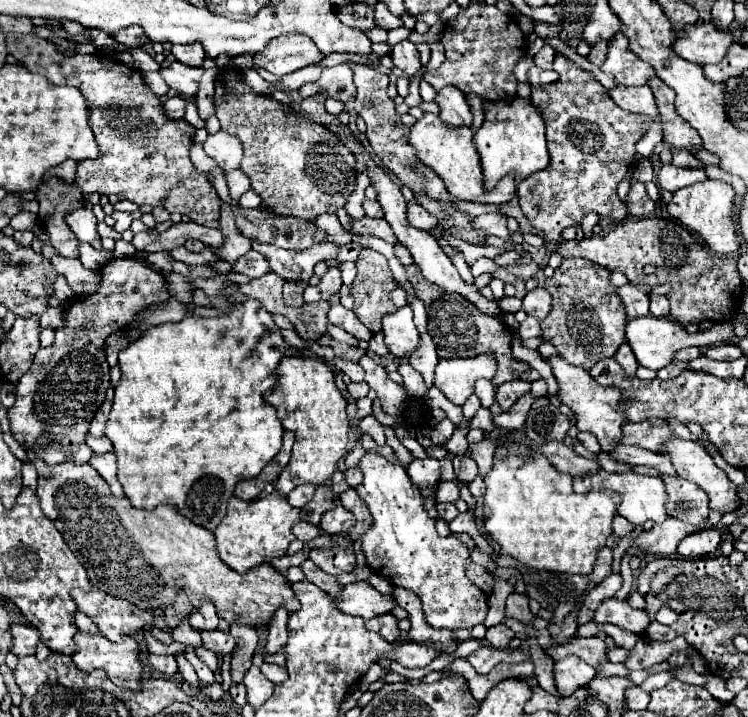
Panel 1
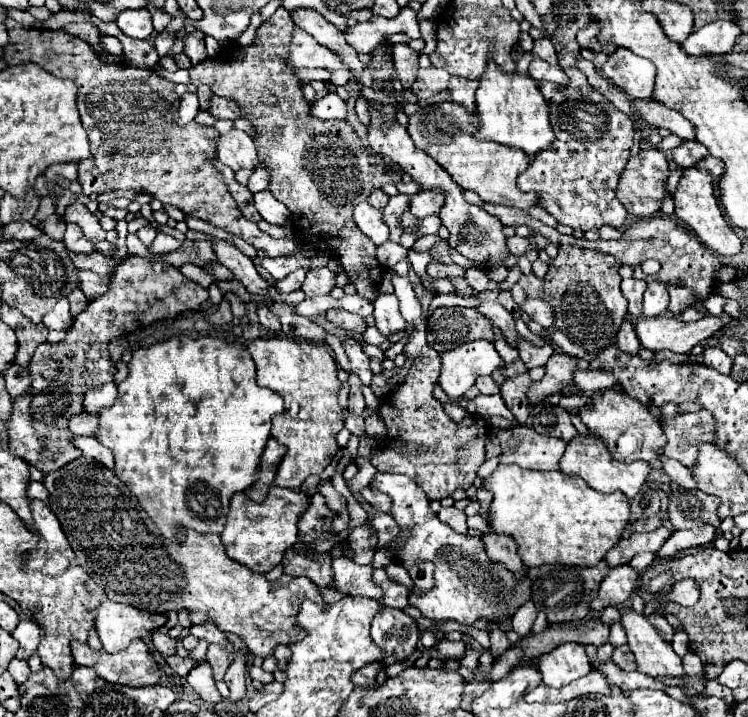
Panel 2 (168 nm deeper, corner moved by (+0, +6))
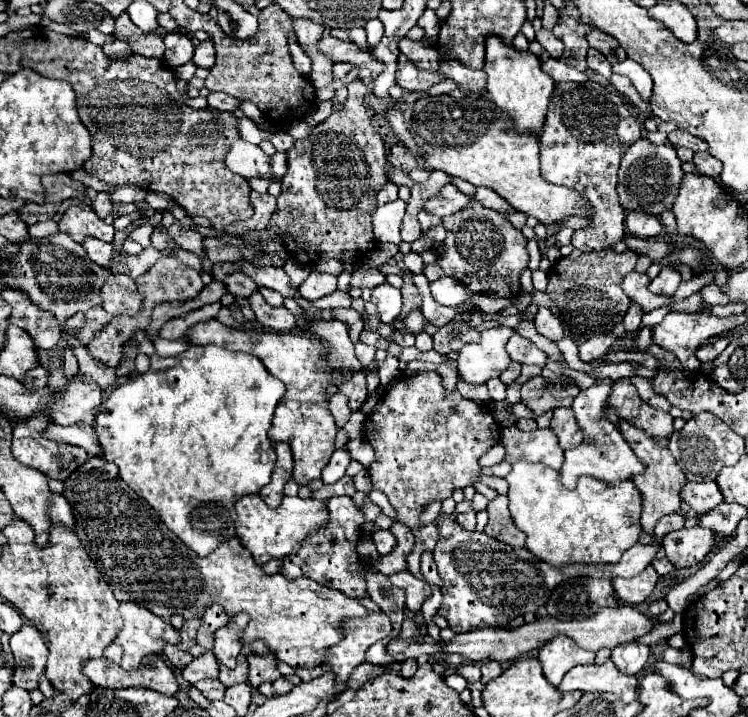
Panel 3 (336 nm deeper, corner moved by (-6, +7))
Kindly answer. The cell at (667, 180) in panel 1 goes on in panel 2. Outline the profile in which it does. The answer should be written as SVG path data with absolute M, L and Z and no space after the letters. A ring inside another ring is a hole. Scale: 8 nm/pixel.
M684 142L682 146L672 150L672 160L678 168L694 168L702 158L708 156L707 148L700 142Z

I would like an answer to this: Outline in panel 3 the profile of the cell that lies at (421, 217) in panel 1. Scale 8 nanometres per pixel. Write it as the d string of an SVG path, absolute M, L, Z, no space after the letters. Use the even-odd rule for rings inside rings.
M452 183L446 185L434 199L430 199L424 209L430 211L432 215L438 215L438 217L444 217L444 215L452 215L464 207L468 207L468 203L472 201L470 195L464 195L460 193Z

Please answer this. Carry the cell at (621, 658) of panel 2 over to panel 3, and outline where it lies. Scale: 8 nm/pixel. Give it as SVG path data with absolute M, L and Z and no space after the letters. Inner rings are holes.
M638 641L616 645L616 649L612 649L612 661L618 665L618 669L638 675L648 661L648 647Z

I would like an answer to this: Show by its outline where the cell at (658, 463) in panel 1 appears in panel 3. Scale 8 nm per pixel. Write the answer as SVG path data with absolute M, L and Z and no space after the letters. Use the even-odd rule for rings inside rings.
M688 481L682 489L682 501L688 503L692 507L692 511L696 511L698 515L704 515L710 509L714 509L716 505L720 505L724 501L724 497L714 481L708 481L708 483Z

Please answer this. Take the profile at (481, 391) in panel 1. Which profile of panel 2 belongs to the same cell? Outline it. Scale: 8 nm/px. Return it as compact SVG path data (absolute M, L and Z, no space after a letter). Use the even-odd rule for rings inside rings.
M482 376L476 380L476 386L480 390L480 394L496 394L500 388L494 384L492 376Z

